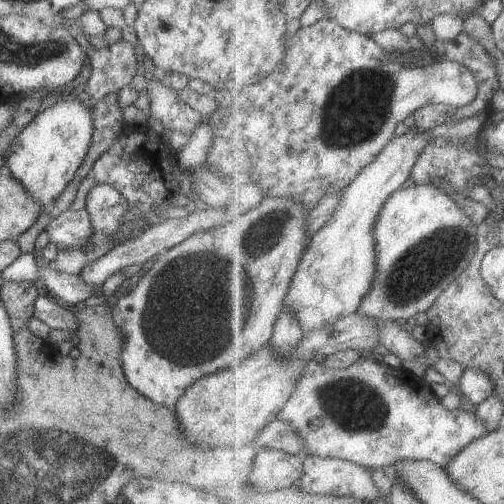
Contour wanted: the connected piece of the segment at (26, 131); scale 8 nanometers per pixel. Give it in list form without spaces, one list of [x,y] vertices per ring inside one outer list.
[[[78,99],[56,102],[40,112],[18,134],[9,151],[6,167],[28,193],[44,208],[53,204],[74,179],[76,172],[85,162],[94,133],[94,118]]]

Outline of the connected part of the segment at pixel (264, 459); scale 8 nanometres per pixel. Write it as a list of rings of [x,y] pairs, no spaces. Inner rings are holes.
[[[264,448],[260,450],[259,456],[256,459],[253,474],[251,475],[250,482],[245,482],[245,485],[253,485],[254,487],[260,486],[264,490],[272,490],[272,486],[278,489],[288,489],[292,486],[299,485],[305,476],[305,460],[304,456],[295,456],[285,451],[273,450]]]

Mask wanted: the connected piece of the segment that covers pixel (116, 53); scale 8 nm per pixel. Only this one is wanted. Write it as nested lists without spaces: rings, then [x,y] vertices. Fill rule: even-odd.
[[[121,40],[102,50],[88,46],[86,52],[92,74],[84,91],[94,99],[105,98],[112,92],[117,94],[137,75],[139,62],[134,45]]]

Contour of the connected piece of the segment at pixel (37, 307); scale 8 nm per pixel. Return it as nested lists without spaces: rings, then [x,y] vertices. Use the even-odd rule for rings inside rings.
[[[53,295],[38,296],[33,305],[34,317],[53,329],[78,332],[79,323],[73,307],[63,305]]]

